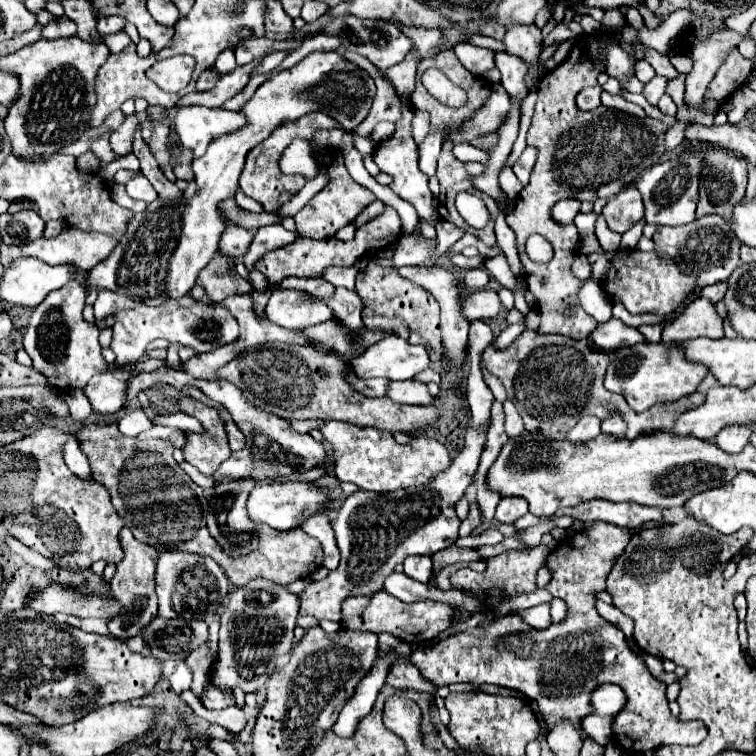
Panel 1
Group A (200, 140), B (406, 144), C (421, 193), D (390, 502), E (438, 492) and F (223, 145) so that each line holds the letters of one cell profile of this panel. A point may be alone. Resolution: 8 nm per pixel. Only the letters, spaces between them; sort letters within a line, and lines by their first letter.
A
B C
D E
F

